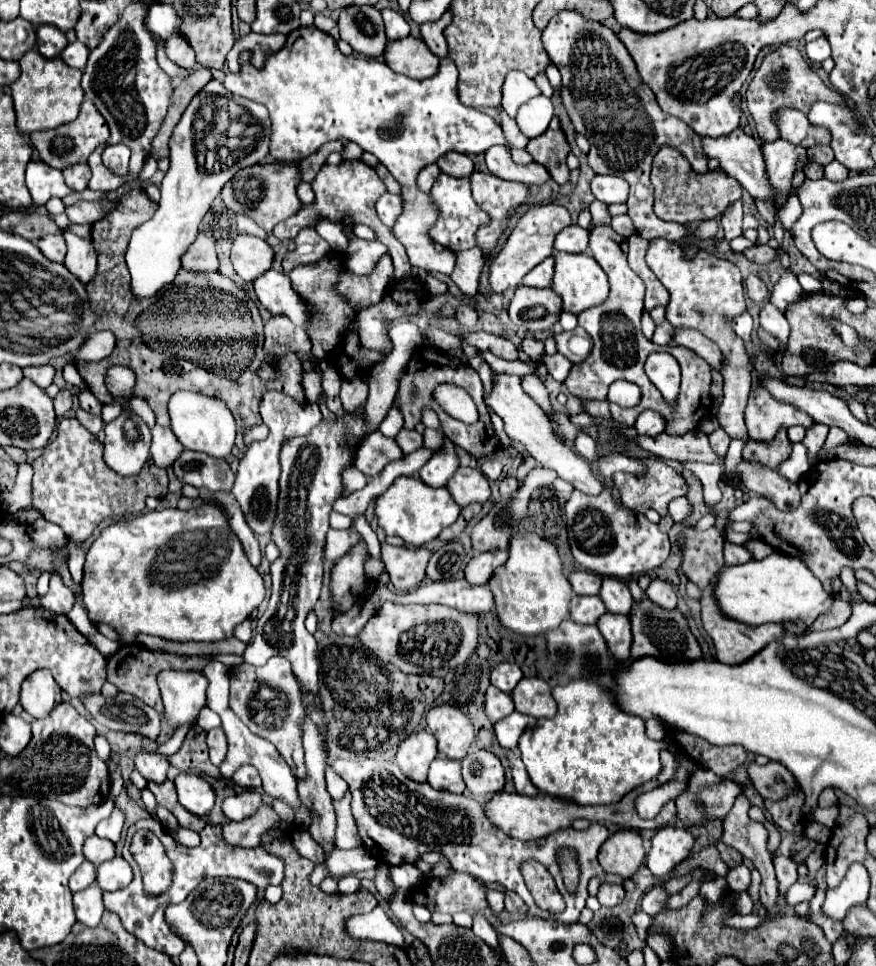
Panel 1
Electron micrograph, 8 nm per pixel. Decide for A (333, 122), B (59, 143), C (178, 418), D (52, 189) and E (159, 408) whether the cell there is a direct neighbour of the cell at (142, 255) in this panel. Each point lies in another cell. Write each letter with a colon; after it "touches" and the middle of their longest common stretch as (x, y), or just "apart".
A: touches (270, 136)
B: apart
C: apart
D: apart
E: touches (126, 262)

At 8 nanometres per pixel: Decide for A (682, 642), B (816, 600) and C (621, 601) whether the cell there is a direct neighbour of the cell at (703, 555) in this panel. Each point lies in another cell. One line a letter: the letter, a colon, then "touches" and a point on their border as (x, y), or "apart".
A: apart
B: touches (717, 573)
C: apart

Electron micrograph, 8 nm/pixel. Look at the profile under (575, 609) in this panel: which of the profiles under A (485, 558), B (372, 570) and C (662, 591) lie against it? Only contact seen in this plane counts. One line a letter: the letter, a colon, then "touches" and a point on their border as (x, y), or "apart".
A: apart
B: apart
C: apart

